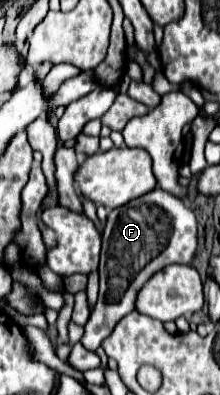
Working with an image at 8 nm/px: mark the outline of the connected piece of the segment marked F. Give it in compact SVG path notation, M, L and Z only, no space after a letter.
M155 189L123 207L109 213L103 229L103 249L99 265L99 301L85 325L81 343L95 351L101 341L113 331L125 313L135 311L141 285L171 263L191 265L197 251L197 219L193 209L179 197Z

